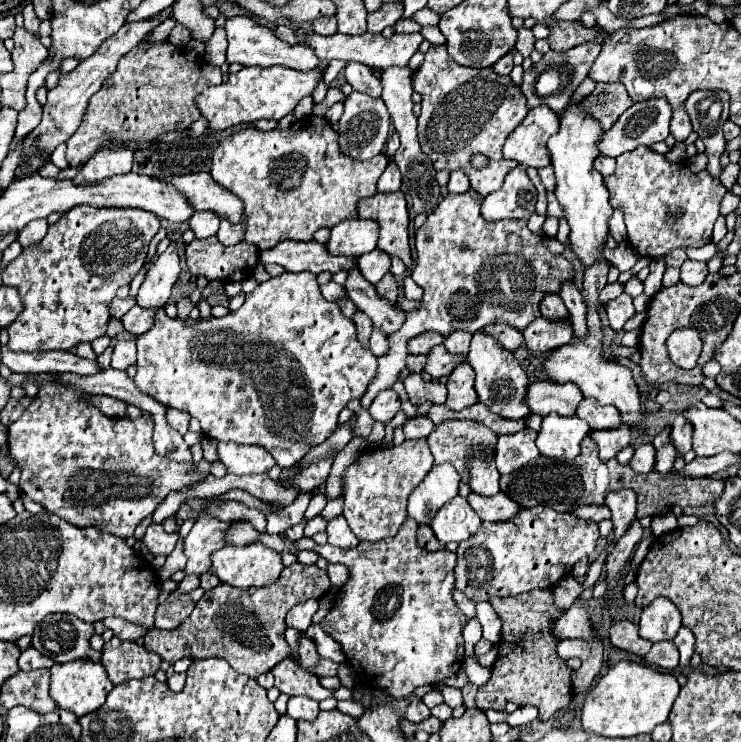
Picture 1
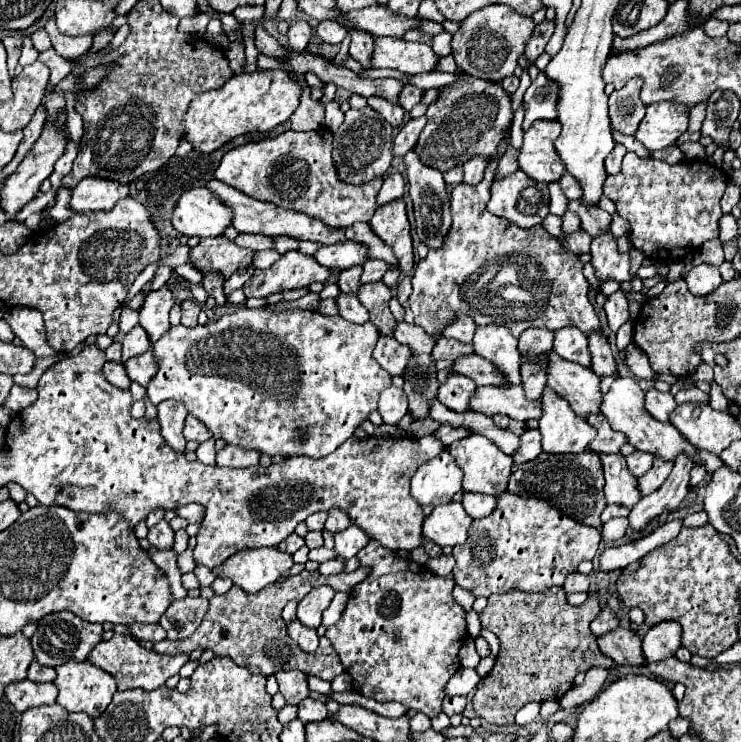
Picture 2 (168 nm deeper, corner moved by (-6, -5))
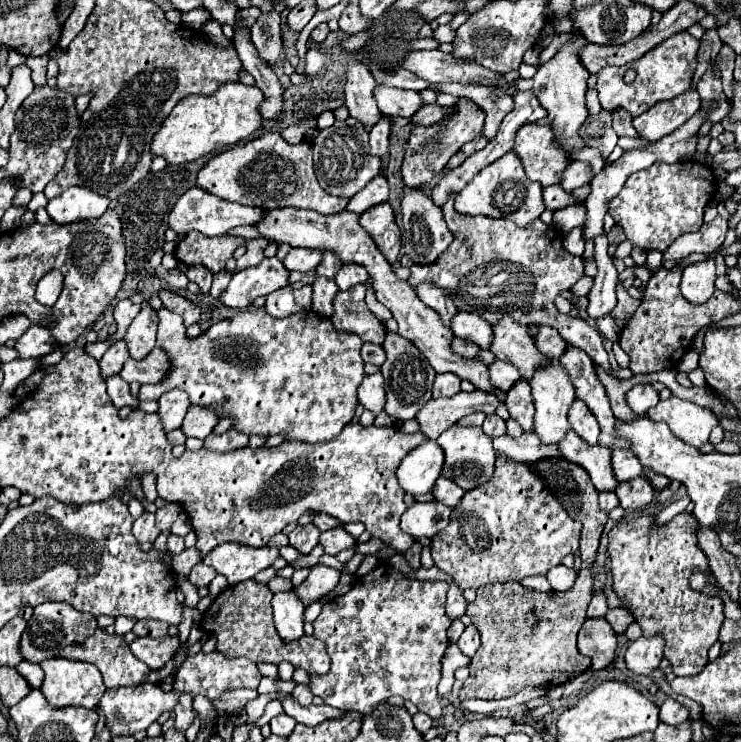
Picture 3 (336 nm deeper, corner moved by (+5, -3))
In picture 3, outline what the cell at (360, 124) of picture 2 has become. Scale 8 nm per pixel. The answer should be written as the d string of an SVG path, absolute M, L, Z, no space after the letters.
M352 117L346 121L336 121L332 127L318 131L312 149L316 179L320 187L330 195L350 199L362 191L376 175L380 175L382 163L368 151L368 131L364 131L364 127L356 127L356 123L352 123Z

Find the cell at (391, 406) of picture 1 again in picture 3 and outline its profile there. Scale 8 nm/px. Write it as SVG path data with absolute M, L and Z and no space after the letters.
M380 373L366 375L358 387L358 401L372 413L380 413L384 407L384 379Z

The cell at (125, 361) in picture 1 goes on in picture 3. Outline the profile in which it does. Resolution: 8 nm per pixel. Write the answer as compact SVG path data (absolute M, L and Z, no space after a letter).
M154 347L152 355L148 355L148 359L142 359L140 363L136 363L134 359L128 359L124 369L120 371L120 377L126 383L138 381L138 383L160 383L170 371L170 357L164 349Z

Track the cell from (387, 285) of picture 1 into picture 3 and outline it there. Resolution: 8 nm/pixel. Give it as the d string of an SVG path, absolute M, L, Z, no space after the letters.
M364 285L338 291L334 297L334 313L330 321L334 329L340 333L356 333L362 341L380 345L384 341L386 327L366 307L364 293L366 293Z

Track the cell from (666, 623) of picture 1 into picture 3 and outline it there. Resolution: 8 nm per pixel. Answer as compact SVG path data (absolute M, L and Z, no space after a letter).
M640 637L626 651L626 667L634 675L650 677L662 661L662 651L664 651L662 637Z

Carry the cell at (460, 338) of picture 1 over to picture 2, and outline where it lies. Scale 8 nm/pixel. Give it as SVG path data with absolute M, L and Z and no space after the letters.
M459 313L459 317L455 319L455 323L447 325L447 329L443 331L443 335L453 337L453 339L457 339L461 343L471 343L473 335L475 335L475 329L477 327L475 327L473 319L467 317L467 315L463 315L463 313Z

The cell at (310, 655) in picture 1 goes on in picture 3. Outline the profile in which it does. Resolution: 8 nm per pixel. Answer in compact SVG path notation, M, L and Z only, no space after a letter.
M284 591L284 593L276 593L272 599L272 607L274 607L274 623L276 629L280 633L280 637L284 641L296 641L304 635L304 603L296 597L296 593Z

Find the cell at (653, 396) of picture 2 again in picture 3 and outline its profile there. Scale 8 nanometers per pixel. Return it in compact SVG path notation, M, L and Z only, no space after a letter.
M638 383L626 393L626 401L638 415L646 415L646 411L654 407L660 399L658 399L658 391L654 391L650 383Z

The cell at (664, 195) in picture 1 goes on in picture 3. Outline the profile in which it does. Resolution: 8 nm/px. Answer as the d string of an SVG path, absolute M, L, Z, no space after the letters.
M694 161L672 163L672 165L654 163L648 171L638 171L636 175L630 175L630 179L622 187L622 191L612 199L608 213L614 217L614 221L618 225L624 227L624 233L634 247L640 247L646 251L656 249L656 251L664 253L676 237L690 233L690 231L698 231L702 227L704 207L710 203L710 199L714 195L714 183L712 183L712 179L706 179L702 171L712 171L712 169L706 165L700 169L700 165L696 165Z

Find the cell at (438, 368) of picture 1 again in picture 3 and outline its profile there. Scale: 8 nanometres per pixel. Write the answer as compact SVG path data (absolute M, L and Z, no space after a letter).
M500 359L490 365L490 375L492 375L492 383L496 383L496 387L500 387L502 391L510 391L518 381L524 379L512 363Z

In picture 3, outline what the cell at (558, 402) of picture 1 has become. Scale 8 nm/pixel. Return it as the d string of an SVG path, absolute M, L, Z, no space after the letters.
M460 391L454 397L430 399L416 413L416 421L420 425L420 433L426 439L438 439L444 427L448 427L448 423L456 423L464 415L470 415L474 411L484 411L486 415L492 415L498 405L500 401L494 395L484 395L482 391L474 393Z

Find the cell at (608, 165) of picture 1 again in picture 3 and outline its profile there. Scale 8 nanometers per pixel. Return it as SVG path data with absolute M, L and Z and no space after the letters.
M604 109L596 115L588 115L588 119L584 121L584 125L580 127L578 133L580 133L584 145L600 149L604 159L612 153L612 149L616 147L616 141L618 141L618 135L612 129L612 111L604 111Z

